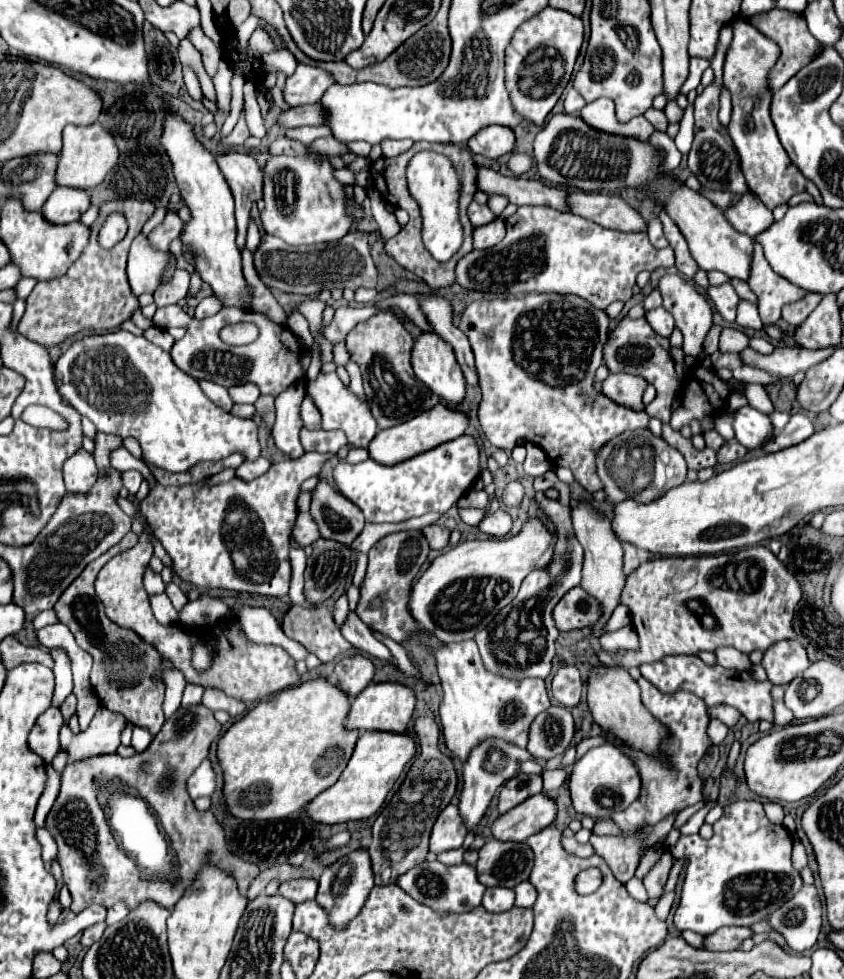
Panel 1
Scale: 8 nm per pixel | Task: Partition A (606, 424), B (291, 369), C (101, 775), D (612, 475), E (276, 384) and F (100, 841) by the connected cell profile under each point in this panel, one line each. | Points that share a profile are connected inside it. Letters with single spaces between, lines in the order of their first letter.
A
B E
C F
D

